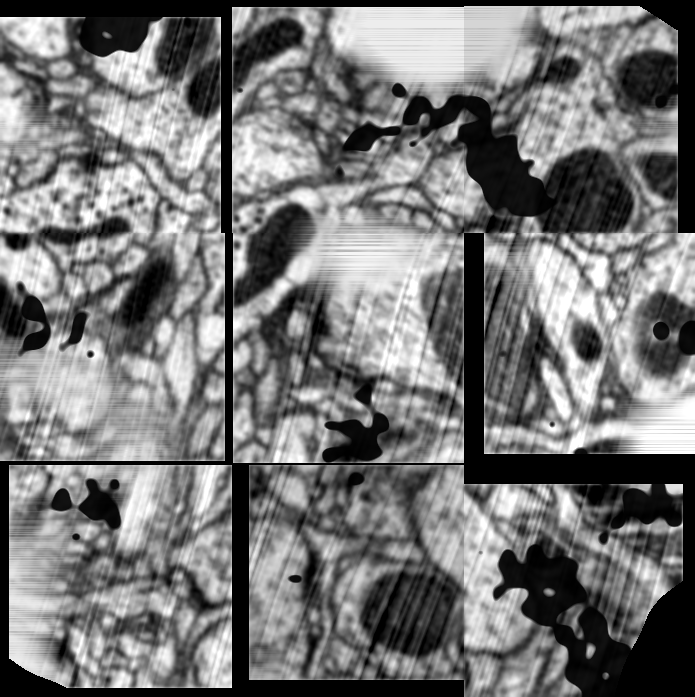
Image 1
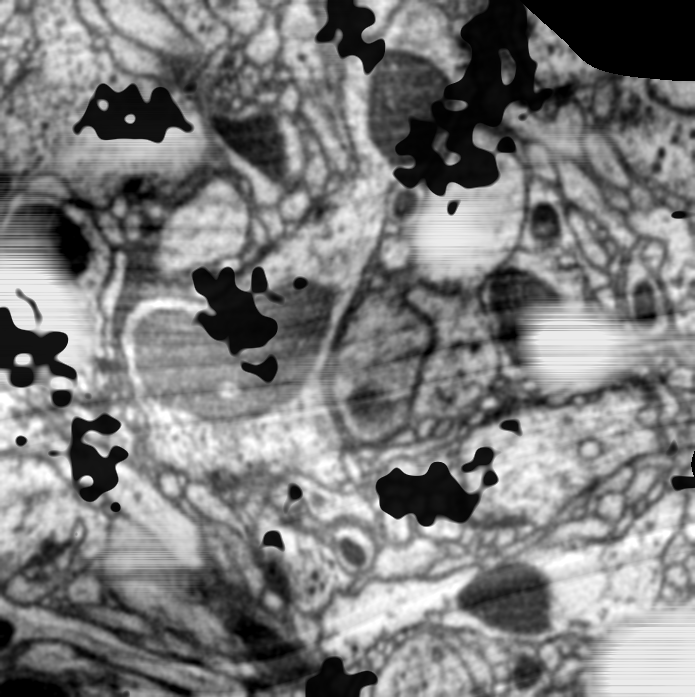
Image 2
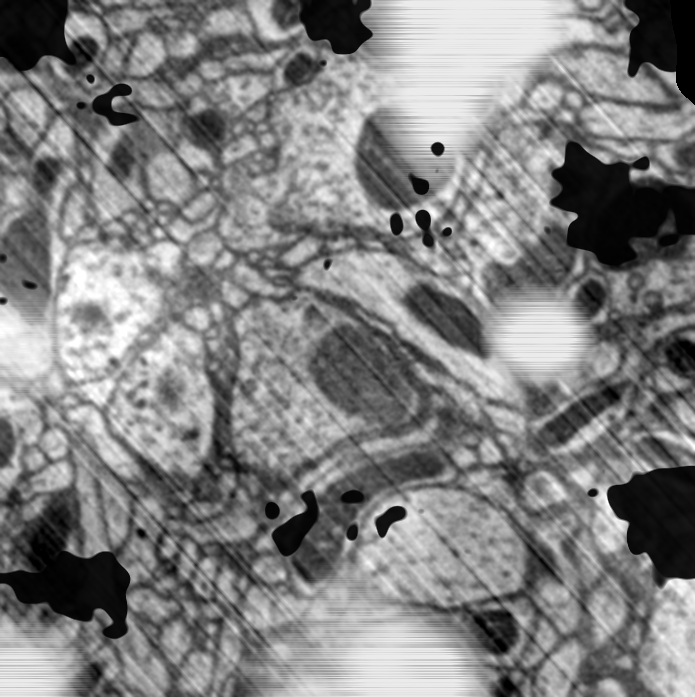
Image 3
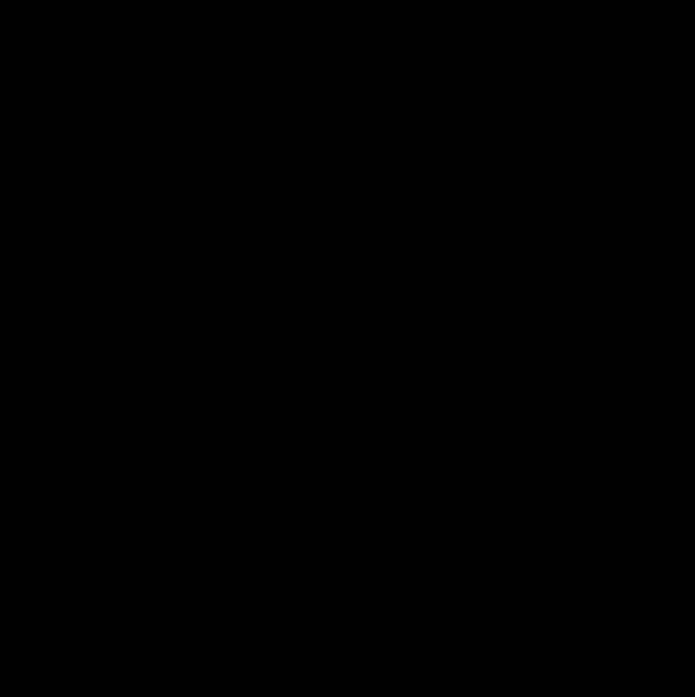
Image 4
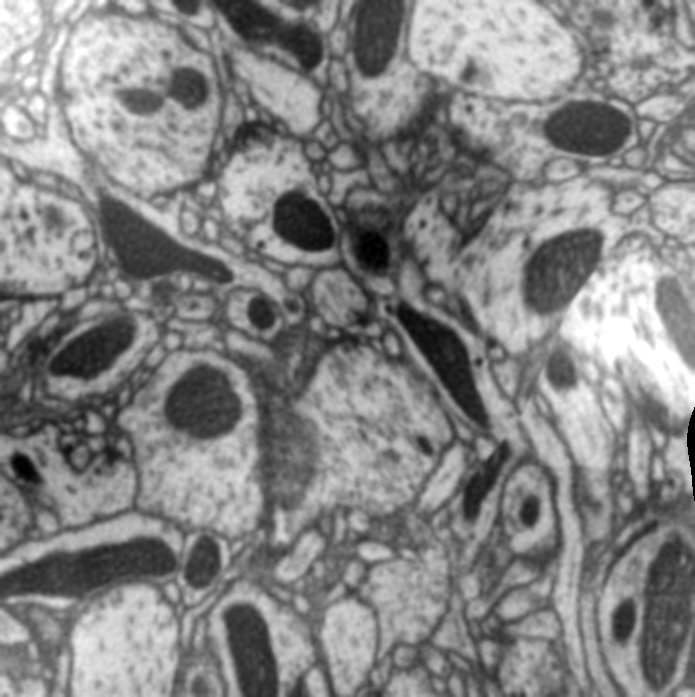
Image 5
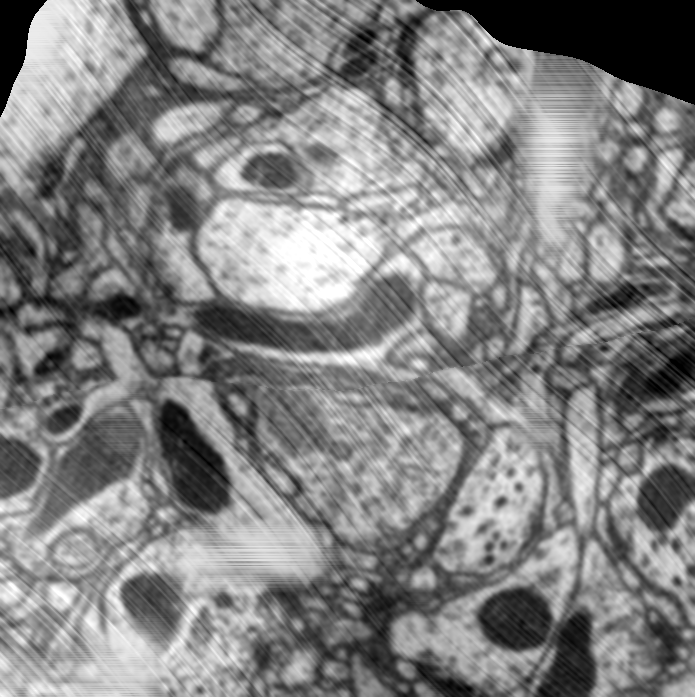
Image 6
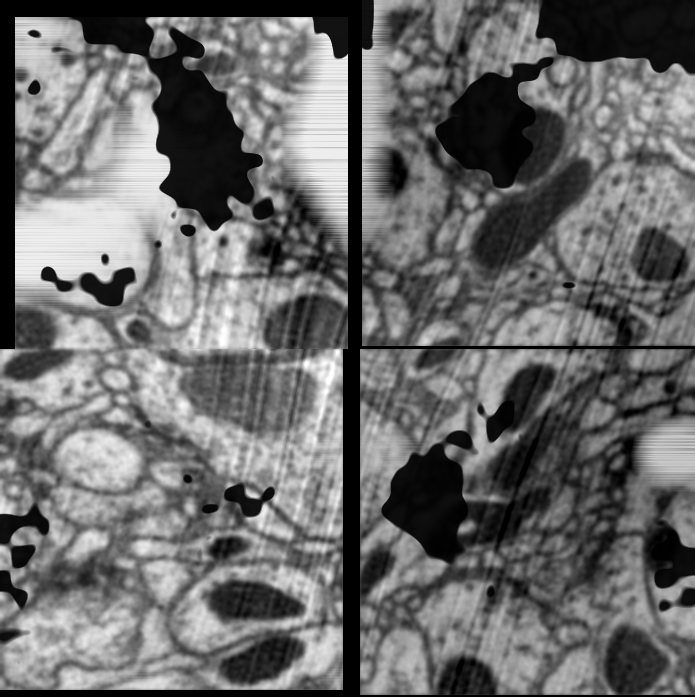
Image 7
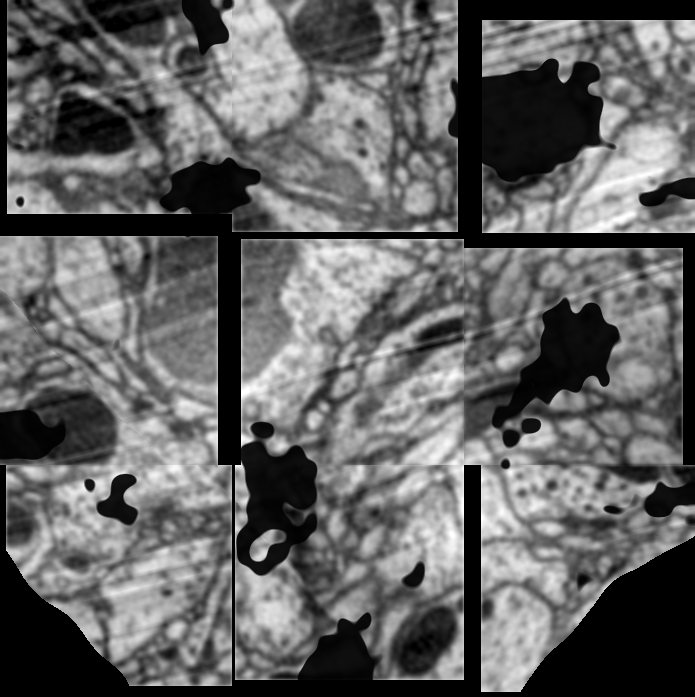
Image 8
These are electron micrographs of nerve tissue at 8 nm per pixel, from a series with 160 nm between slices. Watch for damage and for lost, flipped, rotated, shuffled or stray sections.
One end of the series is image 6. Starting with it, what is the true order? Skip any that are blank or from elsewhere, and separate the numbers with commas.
6, 3, 1, 8, 2, 7, 5

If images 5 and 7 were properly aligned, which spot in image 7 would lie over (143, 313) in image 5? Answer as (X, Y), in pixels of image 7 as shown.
(437, 258)

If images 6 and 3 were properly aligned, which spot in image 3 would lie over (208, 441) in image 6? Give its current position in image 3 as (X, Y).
(418, 327)

